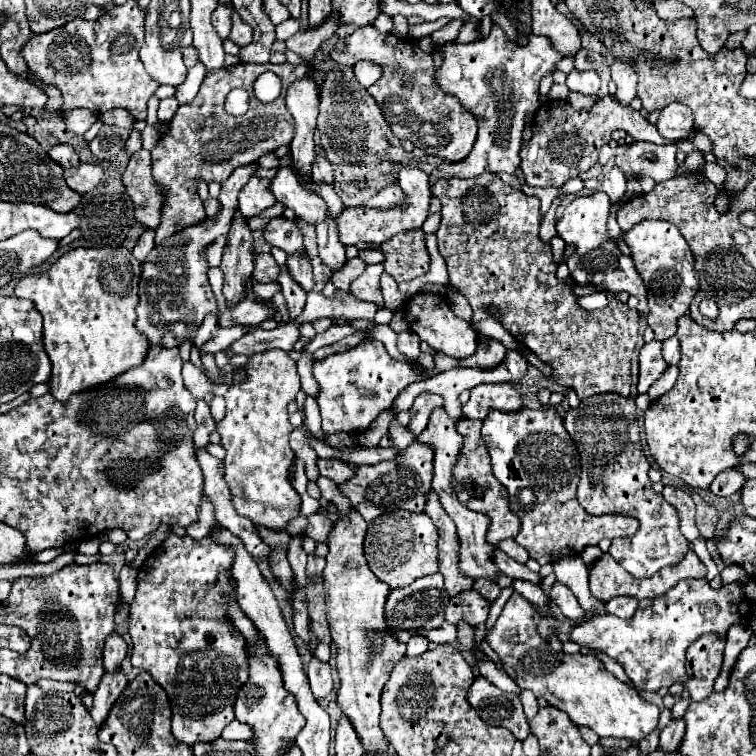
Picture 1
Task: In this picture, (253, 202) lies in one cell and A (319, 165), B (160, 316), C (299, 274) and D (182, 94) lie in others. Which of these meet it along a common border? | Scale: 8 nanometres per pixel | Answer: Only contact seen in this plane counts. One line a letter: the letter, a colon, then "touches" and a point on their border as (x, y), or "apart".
A: apart
B: touches (239, 191)
C: apart
D: apart

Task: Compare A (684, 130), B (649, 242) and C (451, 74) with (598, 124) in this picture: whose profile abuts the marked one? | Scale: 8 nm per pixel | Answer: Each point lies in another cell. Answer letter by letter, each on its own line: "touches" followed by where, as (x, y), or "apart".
A: touches (660, 134)
B: apart
C: touches (521, 156)

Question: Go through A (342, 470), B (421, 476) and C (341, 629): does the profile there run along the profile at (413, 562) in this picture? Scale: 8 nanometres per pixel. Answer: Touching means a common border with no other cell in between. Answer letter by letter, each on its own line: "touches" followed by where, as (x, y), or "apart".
A: apart
B: touches (395, 511)
C: touches (368, 564)

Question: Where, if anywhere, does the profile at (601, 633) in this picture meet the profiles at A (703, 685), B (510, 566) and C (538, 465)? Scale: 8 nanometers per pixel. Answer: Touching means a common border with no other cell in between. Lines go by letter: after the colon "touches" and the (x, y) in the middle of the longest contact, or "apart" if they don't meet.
A: touches (690, 646)
B: apart
C: apart

